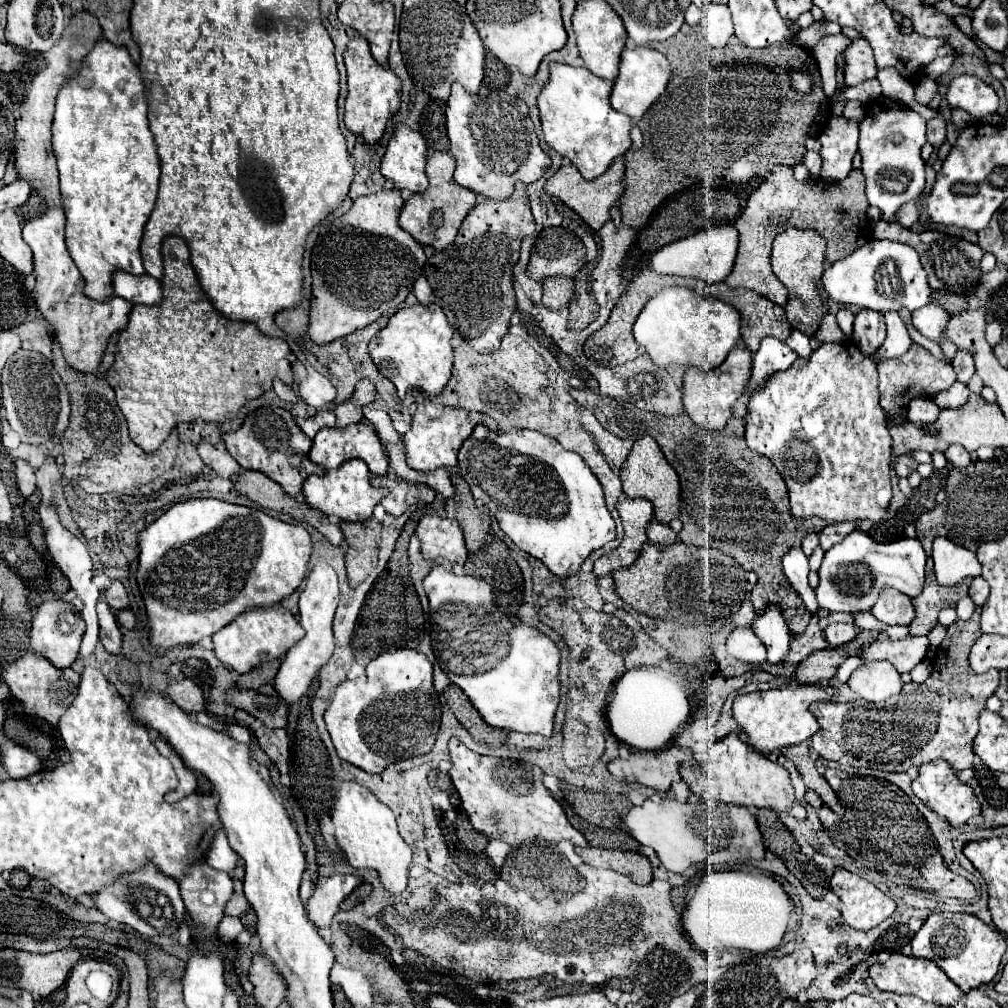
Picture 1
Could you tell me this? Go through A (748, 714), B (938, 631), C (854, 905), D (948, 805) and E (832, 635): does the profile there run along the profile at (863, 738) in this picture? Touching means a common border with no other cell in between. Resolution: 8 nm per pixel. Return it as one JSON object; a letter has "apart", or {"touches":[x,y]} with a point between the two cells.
{"A":{"touches":[814,716]},"B":{"touches":[942,640]},"C":"apart","D":{"touches":[942,759]},"E":"apart"}

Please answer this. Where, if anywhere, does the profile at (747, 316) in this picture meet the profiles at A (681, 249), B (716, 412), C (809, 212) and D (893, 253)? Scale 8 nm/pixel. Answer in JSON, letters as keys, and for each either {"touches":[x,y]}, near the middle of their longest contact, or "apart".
{"A":{"touches":[716,283]},"B":{"touches":[748,349]},"C":{"touches":[754,291]},"D":"apart"}

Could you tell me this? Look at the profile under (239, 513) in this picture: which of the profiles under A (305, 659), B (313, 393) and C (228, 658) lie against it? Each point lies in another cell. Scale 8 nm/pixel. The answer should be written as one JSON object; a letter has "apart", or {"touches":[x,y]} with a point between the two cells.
{"A":{"touches":[308,571]},"B":"apart","C":{"touches":[242,613]}}

